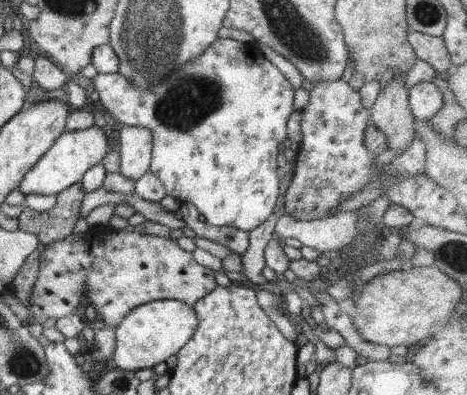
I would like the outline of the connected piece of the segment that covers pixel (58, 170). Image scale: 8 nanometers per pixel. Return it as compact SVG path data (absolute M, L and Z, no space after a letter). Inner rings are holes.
M94 126L77 131L64 131L54 144L40 157L40 160L26 173L18 189L27 194L50 196L65 188L81 182L84 173L108 154L108 136L106 130Z

